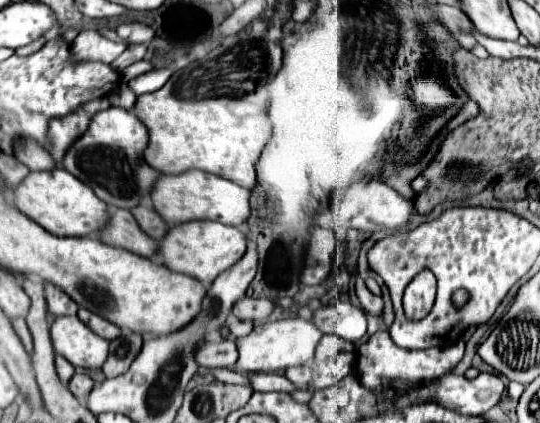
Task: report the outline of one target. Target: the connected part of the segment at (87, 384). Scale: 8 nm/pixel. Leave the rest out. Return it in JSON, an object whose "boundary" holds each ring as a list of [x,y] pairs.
{"boundary":[[[75,374],[73,378],[71,378],[71,382],[69,382],[69,390],[73,392],[73,396],[85,406],[85,402],[87,402],[87,396],[89,396],[89,392],[93,390],[93,380],[87,376],[87,374]]]}

